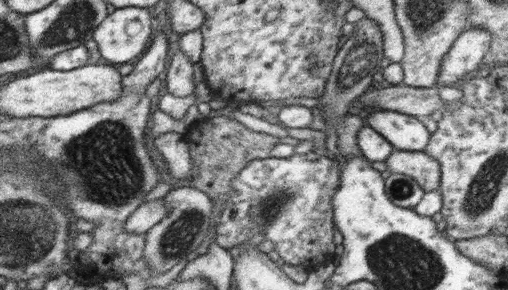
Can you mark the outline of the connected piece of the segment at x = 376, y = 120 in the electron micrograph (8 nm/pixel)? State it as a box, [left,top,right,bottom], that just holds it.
[364,110,430,152]

